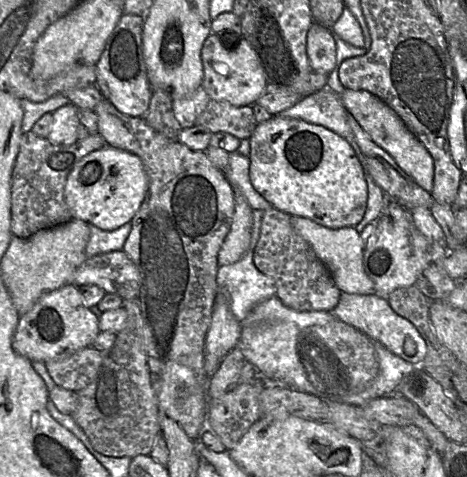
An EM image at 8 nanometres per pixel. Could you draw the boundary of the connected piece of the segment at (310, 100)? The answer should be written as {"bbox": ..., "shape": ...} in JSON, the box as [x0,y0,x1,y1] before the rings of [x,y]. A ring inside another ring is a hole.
{"bbox":[279,87,365,167],"shape":[[[328,87],[282,111],[279,116],[321,125],[335,132],[353,147],[360,163],[365,167],[364,154],[348,123],[348,111],[344,107],[341,97]]]}

